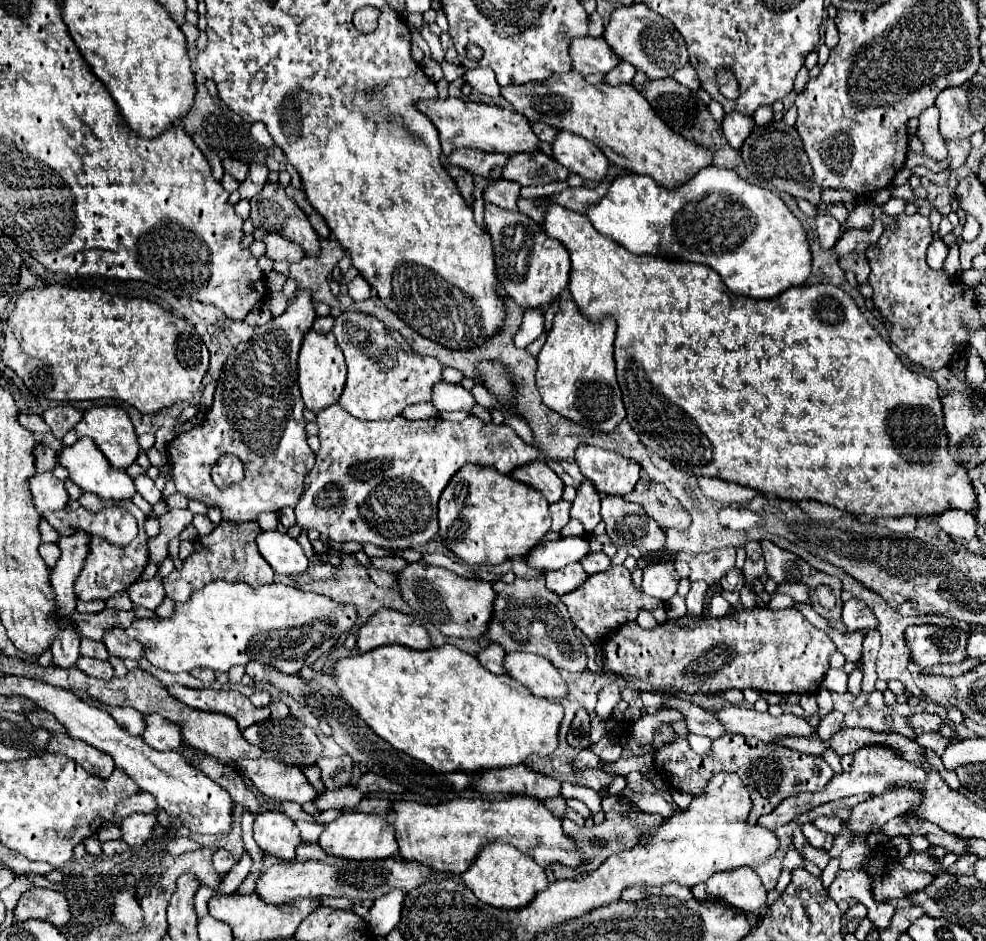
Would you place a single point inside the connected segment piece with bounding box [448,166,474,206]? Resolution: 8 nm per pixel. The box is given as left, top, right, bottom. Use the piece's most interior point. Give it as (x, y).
(465, 182)

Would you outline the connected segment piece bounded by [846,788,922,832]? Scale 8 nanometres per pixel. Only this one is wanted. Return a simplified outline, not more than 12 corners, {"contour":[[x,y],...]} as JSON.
{"contour":[[890,790],[856,804],[846,822],[876,832],[922,802],[918,790]]}

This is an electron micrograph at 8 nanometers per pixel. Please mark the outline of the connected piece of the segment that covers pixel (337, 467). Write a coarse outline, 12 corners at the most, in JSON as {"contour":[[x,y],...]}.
{"contour":[[318,412],[296,524],[390,550],[438,534],[464,464],[542,460],[508,424]]}

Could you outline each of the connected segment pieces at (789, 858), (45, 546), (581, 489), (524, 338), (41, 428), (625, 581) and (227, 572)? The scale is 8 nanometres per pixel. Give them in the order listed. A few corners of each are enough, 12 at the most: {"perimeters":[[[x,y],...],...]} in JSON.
{"perimeters":[[[790,842],[782,868],[790,870],[796,866],[804,866],[800,852],[794,842]],[[41,543],[40,555],[48,568],[60,558],[57,543]],[[594,484],[578,486],[570,516],[592,534],[600,522],[600,496]],[[526,310],[514,336],[526,348],[544,332],[540,310]],[[20,412],[18,422],[26,430],[42,436],[50,432],[40,416]],[[624,566],[564,594],[572,622],[598,642],[638,610],[666,622],[664,604],[638,592]],[[222,520],[200,536],[166,596],[186,602],[214,580],[274,582],[260,524]]]}

